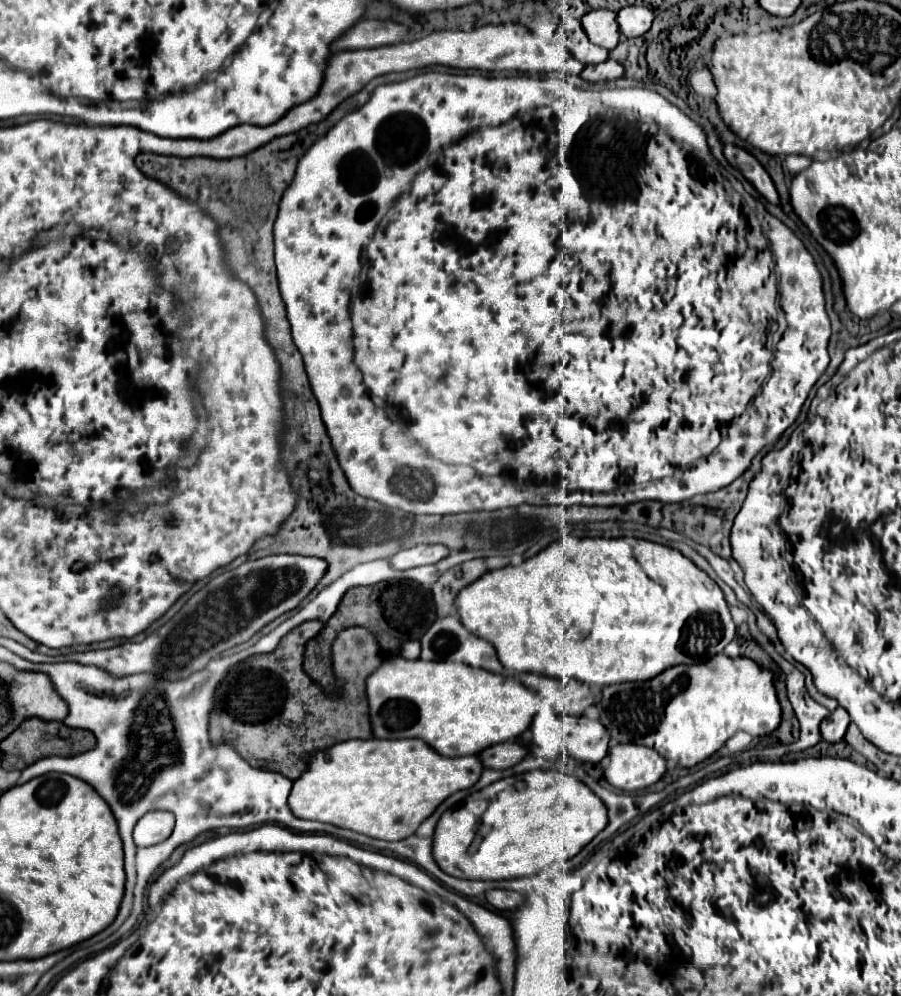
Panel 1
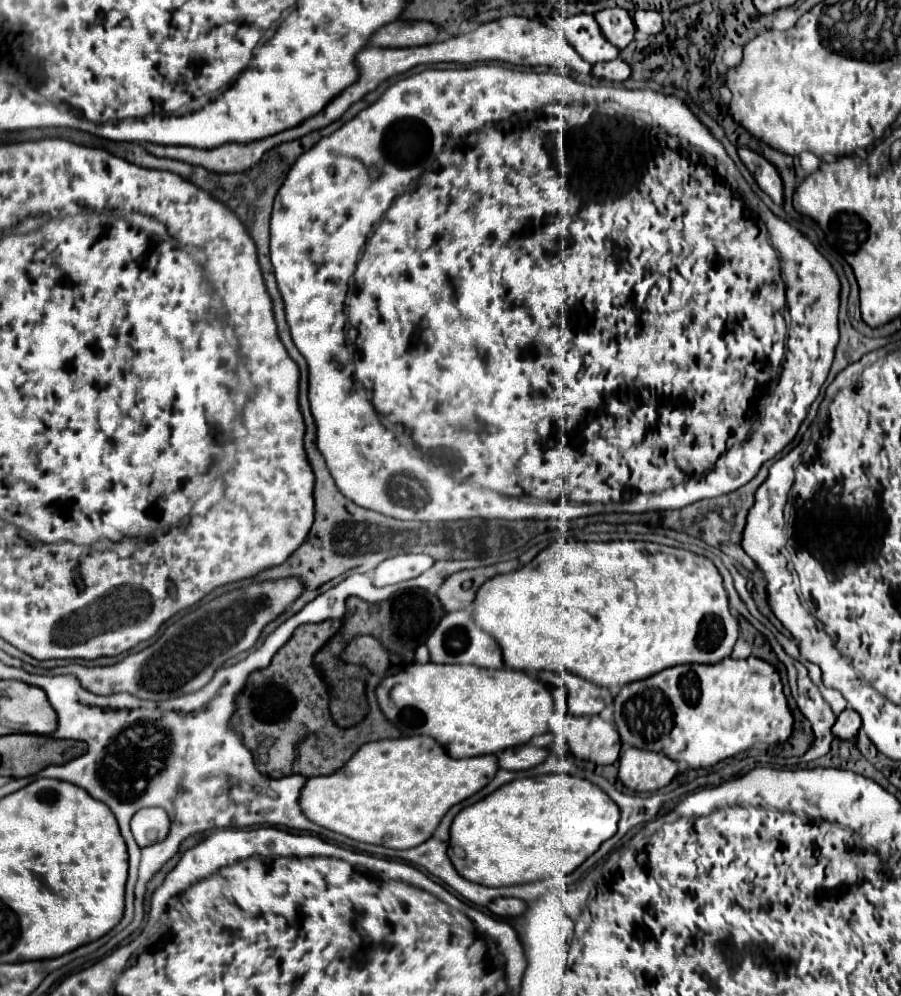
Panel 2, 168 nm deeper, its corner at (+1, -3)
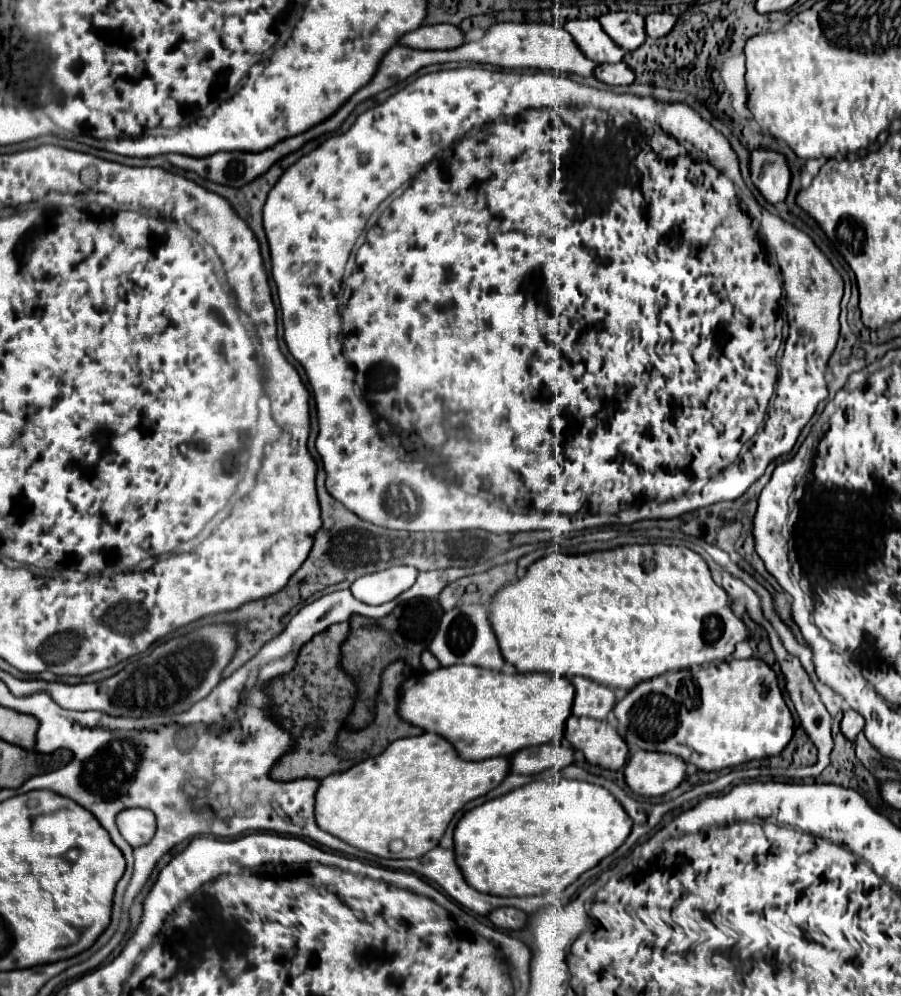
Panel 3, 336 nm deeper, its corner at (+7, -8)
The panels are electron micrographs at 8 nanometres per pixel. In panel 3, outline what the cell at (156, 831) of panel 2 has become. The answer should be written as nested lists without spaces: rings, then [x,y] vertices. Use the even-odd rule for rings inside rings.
[[[134,807],[134,809],[124,809],[116,817],[116,825],[120,835],[132,845],[140,847],[146,845],[154,833],[156,833],[156,817],[152,811]]]

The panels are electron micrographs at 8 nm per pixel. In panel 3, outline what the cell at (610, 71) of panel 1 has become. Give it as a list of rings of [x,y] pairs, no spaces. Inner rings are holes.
[[[604,63],[604,65],[598,65],[596,71],[594,71],[596,79],[608,83],[608,85],[630,85],[634,83],[634,71],[626,65],[626,63]]]

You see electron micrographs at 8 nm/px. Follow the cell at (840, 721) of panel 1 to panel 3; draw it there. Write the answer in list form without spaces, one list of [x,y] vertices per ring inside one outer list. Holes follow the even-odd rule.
[[[848,709],[848,711],[844,713],[844,719],[842,719],[840,727],[842,727],[842,733],[844,733],[850,741],[854,741],[856,735],[864,729],[864,719],[862,719],[862,715],[860,715],[858,711]]]

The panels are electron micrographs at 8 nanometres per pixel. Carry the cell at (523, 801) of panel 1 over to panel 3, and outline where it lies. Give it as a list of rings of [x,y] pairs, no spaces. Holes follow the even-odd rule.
[[[552,777],[532,781],[468,811],[454,831],[454,853],[466,881],[480,893],[498,897],[528,897],[542,895],[556,883],[560,889],[566,889],[582,873],[596,867],[604,857],[612,855],[626,841],[630,829],[630,815],[610,791],[586,781]]]

